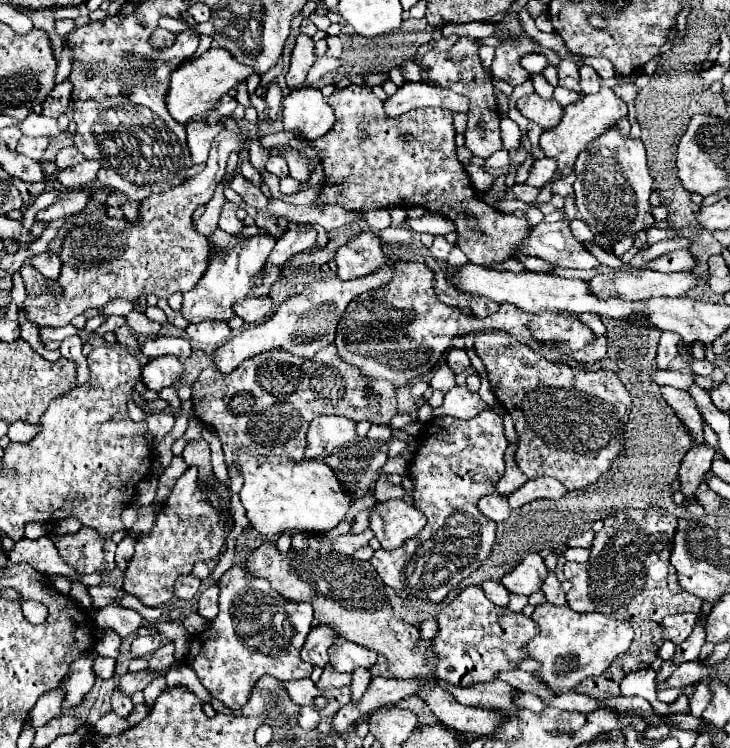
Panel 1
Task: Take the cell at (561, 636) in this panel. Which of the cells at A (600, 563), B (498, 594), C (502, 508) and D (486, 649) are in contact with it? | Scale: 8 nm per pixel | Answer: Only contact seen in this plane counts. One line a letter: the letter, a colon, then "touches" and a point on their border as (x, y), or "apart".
A: touches (607, 617)
B: apart
C: apart
D: touches (534, 637)

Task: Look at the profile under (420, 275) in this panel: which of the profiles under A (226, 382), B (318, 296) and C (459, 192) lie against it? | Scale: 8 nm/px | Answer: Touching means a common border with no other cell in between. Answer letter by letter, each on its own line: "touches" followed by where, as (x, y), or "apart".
A: touches (360, 369)
B: touches (359, 296)
C: apart

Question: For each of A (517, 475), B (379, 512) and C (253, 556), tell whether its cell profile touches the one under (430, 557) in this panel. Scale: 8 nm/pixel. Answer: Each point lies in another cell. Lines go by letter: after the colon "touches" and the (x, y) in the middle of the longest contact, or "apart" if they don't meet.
A: touches (504, 466)
B: touches (413, 536)
C: touches (378, 574)

